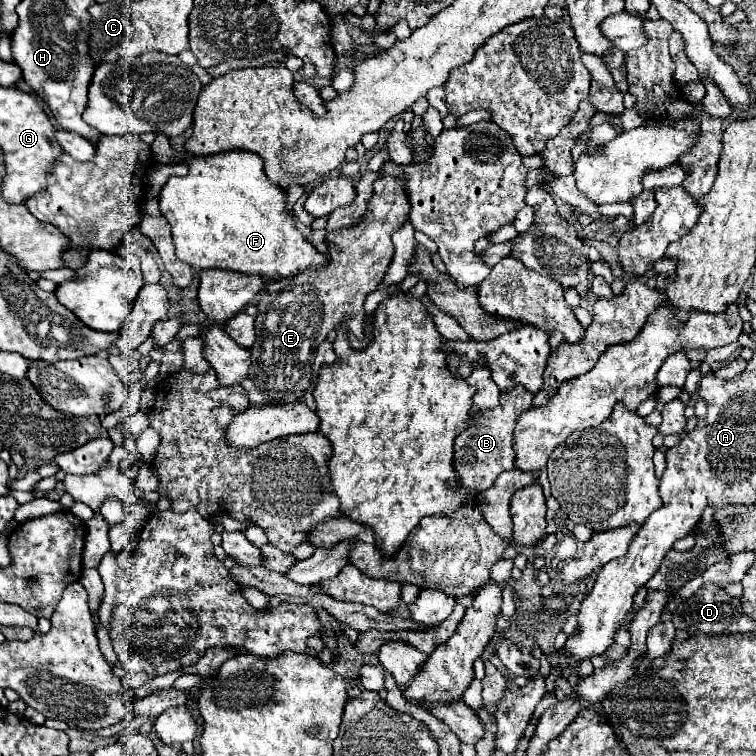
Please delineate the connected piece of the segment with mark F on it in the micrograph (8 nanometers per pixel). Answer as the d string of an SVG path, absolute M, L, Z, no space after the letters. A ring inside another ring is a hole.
M229 151L229 153L219 153L219 155L207 155L207 157L193 157L183 153L183 161L189 165L189 173L185 177L171 177L165 187L161 189L159 195L159 207L161 213L167 217L167 221L173 227L173 243L175 243L175 255L177 259L185 261L187 265L191 265L193 269L225 269L225 271L237 271L237 273L245 273L245 275L259 275L265 283L273 283L285 277L291 277L307 267L325 267L327 257L321 255L311 243L307 243L307 237L297 229L295 219L291 219L289 213L285 213L285 197L287 193L275 185L269 183L269 179L263 173L263 159L257 153L249 153L249 151Z

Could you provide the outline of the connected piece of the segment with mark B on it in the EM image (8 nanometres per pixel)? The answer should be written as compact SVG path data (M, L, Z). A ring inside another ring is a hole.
M513 387L501 393L501 403L491 409L475 415L469 421L469 427L455 439L455 471L461 477L461 485L467 487L467 503L473 505L477 497L493 485L499 473L513 469L515 451L513 451L513 429L517 425L517 417L531 407L533 393L525 387Z

